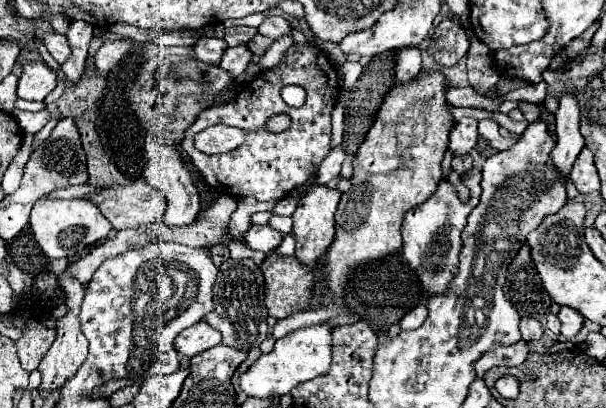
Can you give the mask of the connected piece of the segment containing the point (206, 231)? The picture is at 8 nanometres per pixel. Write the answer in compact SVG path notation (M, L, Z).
M219 196L211 202L211 206L199 214L197 222L189 224L189 228L165 228L165 224L155 226L155 238L179 242L187 246L215 246L217 242L225 242L229 232L231 214L237 210L237 200L231 196Z

